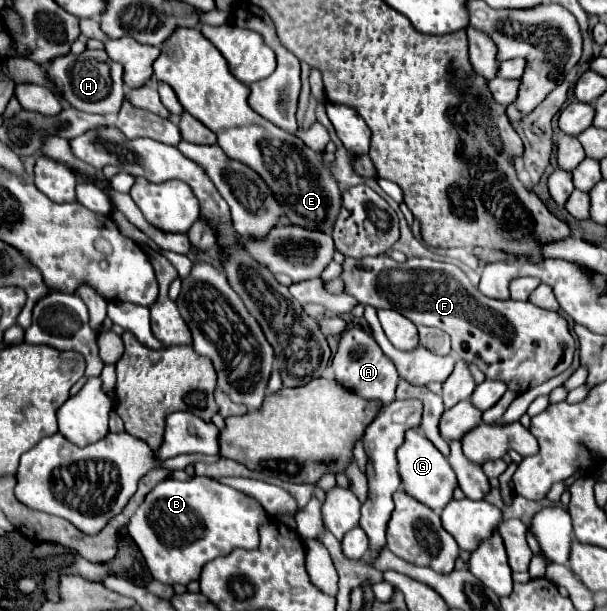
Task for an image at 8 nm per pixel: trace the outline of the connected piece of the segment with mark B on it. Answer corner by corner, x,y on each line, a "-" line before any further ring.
194,477
190,481
166,479
136,509
128,523
128,533
154,579
168,585
188,585
200,579
202,567
208,561
228,555
236,547
256,549
260,543
258,527
264,523
264,517
266,511
256,499
208,477

